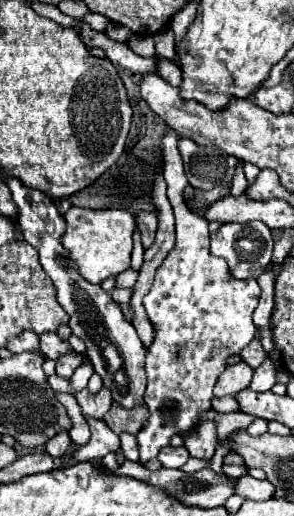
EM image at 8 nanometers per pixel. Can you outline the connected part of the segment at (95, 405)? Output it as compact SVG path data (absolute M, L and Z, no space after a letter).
M82 389L80 393L76 393L76 399L78 405L82 407L82 413L94 419L104 419L104 415L112 407L112 395L108 389L102 389L98 395L90 395L88 389Z

